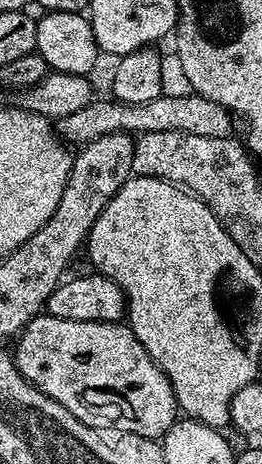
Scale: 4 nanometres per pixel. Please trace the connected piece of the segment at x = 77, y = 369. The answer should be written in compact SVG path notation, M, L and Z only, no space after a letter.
M39 313L27 323L20 338L16 362L26 378L65 405L84 425L105 424L107 407L138 423L134 424L138 434L158 439L179 418L180 406L169 376L129 326Z

